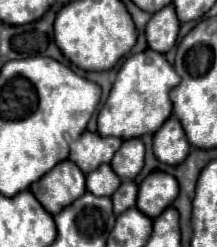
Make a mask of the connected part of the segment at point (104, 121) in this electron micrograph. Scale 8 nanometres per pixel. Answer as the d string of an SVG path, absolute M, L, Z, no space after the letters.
M147 48L145 52L129 56L123 62L113 82L111 94L99 112L97 132L105 136L117 136L123 140L157 132L161 128L161 122L165 122L165 118L169 118L173 110L173 104L169 100L169 90L179 82L181 82L179 74L173 70L173 66L165 60L161 52Z

